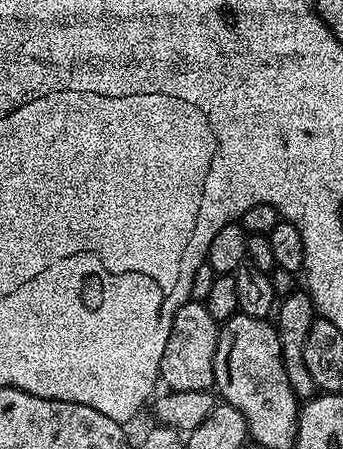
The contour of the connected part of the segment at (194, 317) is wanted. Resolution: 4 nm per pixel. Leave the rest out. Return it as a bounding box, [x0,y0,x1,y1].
[159,300,219,391]

